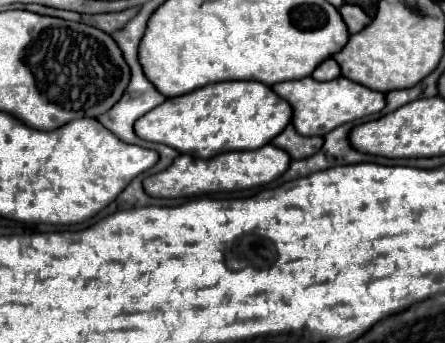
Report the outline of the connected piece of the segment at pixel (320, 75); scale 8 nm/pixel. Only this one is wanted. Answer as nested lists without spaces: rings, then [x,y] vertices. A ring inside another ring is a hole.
[[[329,58],[329,60],[325,60],[323,64],[319,64],[311,76],[313,76],[315,80],[325,82],[325,80],[335,80],[339,74],[341,74],[339,64],[335,64],[335,60],[333,60],[333,58]]]

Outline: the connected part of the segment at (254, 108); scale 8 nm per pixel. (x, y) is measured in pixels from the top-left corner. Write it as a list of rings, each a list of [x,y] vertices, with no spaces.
[[[247,80],[247,82],[217,82],[177,98],[167,98],[165,104],[159,104],[157,108],[153,108],[151,112],[147,112],[135,122],[135,132],[143,140],[167,144],[179,150],[181,154],[189,154],[195,158],[213,158],[227,150],[263,148],[277,134],[281,134],[289,122],[291,122],[291,106],[283,98],[275,96],[275,92],[271,92],[271,86],[265,86],[263,82]]]

